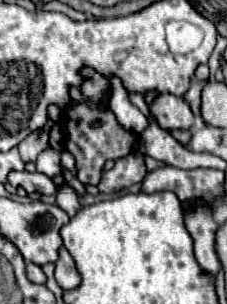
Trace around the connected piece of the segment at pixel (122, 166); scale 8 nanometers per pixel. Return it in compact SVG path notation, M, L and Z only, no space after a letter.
M134 150L130 152L130 156L124 156L120 160L116 160L114 168L102 174L102 180L98 184L98 188L102 192L114 192L114 190L124 190L132 184L142 182L146 176L146 166L144 166L144 156Z

